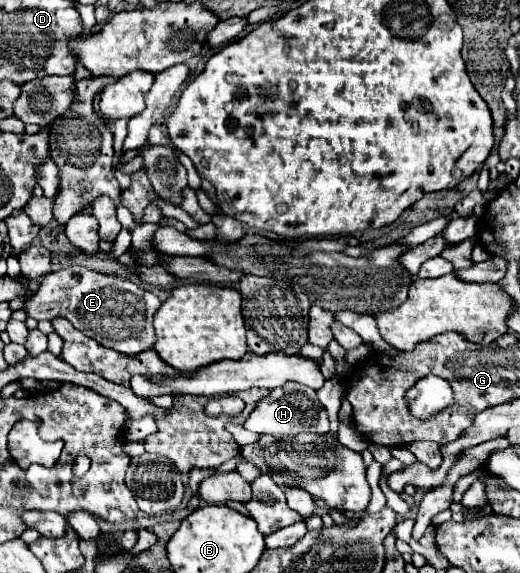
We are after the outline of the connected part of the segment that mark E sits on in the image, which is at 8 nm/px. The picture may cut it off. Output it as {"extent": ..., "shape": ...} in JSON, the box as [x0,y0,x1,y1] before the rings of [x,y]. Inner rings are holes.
{"extent":[23,266,161,354],"shape":[[[80,266],[63,268],[51,272],[43,278],[41,288],[25,300],[23,312],[27,318],[51,320],[55,316],[67,318],[79,332],[95,338],[101,346],[107,346],[119,354],[141,354],[155,346],[153,334],[153,316],[159,310],[161,300],[117,274],[99,274]]]}

